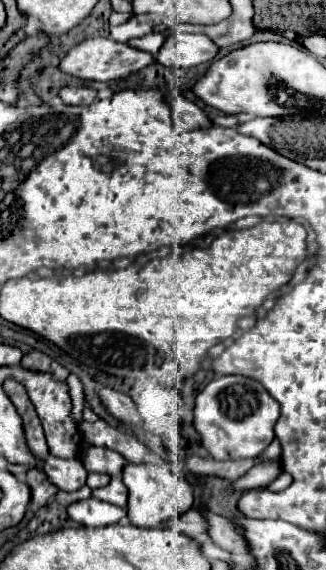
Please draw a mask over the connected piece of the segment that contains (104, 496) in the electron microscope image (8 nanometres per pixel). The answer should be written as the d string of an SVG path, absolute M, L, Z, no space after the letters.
M113 477L107 487L95 489L93 497L107 501L107 503L113 503L113 505L119 505L123 509L127 507L127 489L125 489L125 483L121 481L121 477Z

